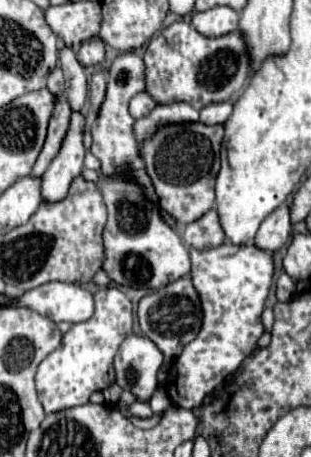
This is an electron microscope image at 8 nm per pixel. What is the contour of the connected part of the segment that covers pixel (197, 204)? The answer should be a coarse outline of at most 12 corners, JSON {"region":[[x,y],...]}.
{"region":[[170,123],[140,147],[180,225],[214,207],[224,125]]}

